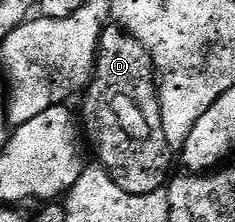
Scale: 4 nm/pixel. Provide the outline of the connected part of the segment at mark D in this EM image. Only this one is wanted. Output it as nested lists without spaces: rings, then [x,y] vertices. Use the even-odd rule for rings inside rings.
[[[107,23],[103,26],[103,33],[99,36],[99,50],[95,52],[95,71],[91,78],[90,85],[85,90],[87,98],[83,101],[83,117],[81,113],[81,125],[85,130],[85,137],[91,140],[91,145],[95,148],[95,153],[99,156],[98,164],[107,170],[108,175],[113,179],[113,183],[117,183],[117,187],[121,187],[121,191],[129,191],[133,195],[147,195],[149,193],[158,193],[166,186],[169,180],[169,172],[167,173],[167,152],[169,146],[167,136],[163,130],[161,123],[161,111],[159,110],[159,91],[157,88],[157,78],[154,68],[151,64],[151,56],[145,51],[145,47],[139,44],[137,38],[127,32],[117,24]]]

